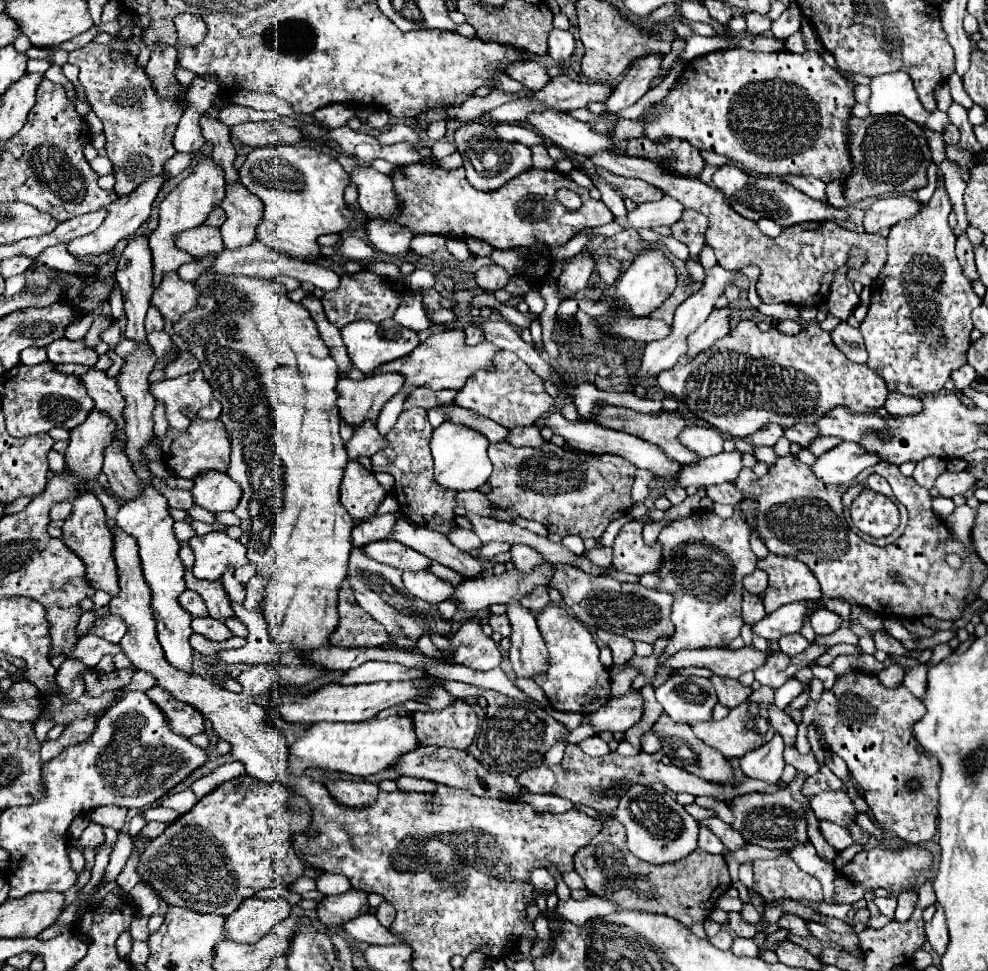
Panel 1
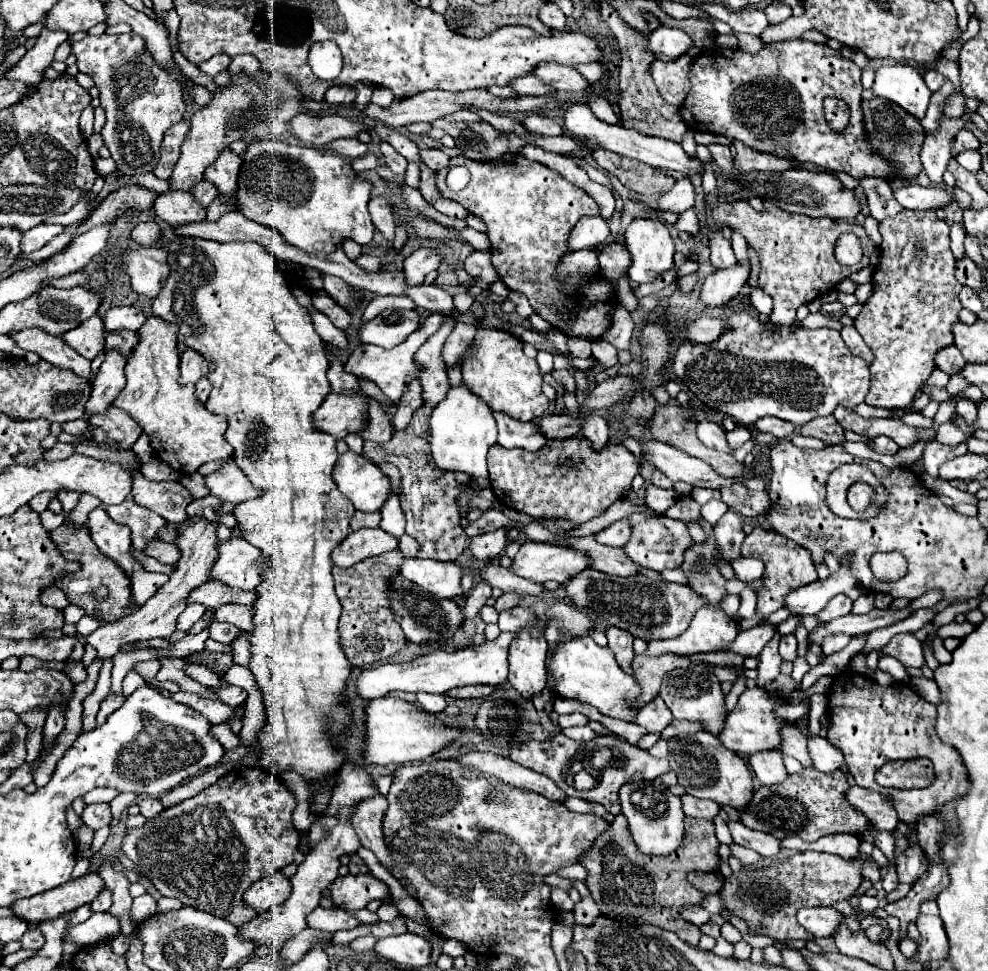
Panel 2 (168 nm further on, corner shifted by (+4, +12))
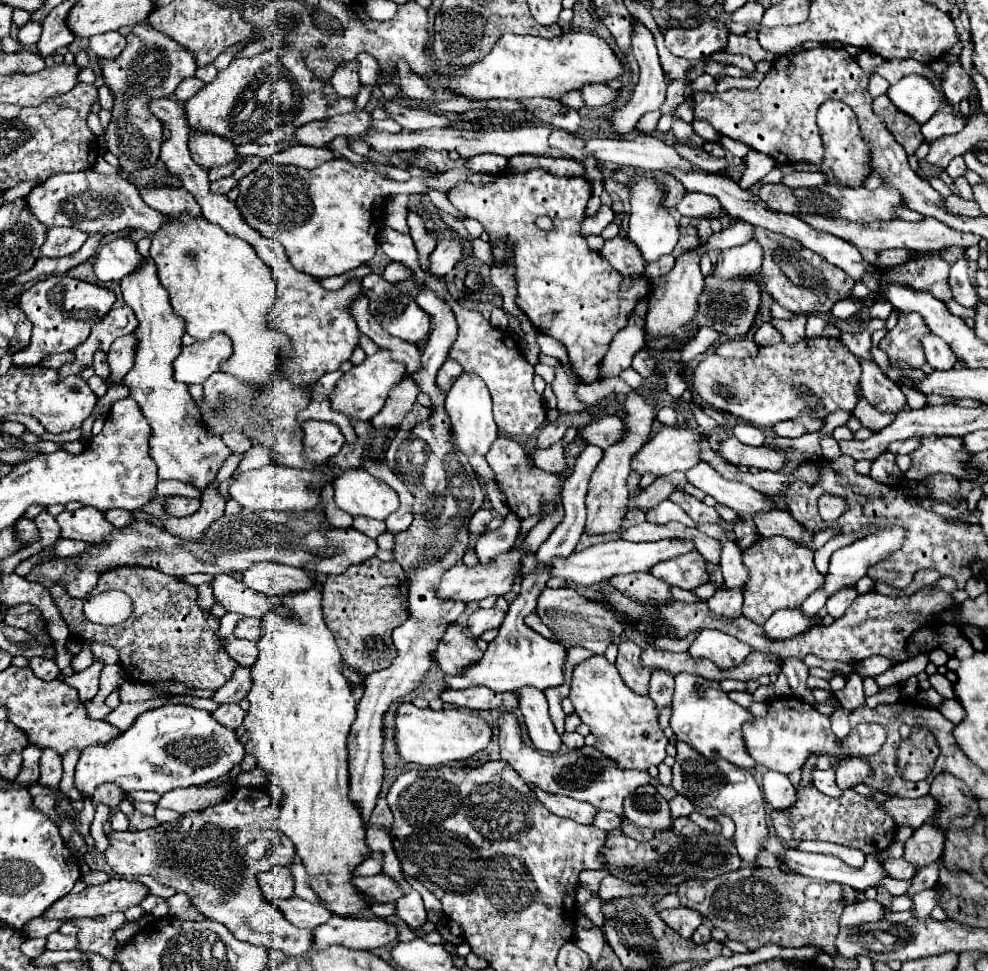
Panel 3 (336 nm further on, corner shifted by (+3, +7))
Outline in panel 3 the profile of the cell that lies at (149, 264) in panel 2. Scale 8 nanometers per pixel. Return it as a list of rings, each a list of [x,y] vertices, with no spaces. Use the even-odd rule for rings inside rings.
[[[114,239],[98,247],[94,275],[100,281],[120,281],[124,275],[132,273],[144,257],[136,251],[136,243],[130,239]]]

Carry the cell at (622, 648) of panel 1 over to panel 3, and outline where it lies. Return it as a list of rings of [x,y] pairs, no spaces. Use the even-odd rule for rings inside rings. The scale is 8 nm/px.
[[[620,641],[616,669],[632,691],[636,691],[638,695],[648,695],[650,671],[640,665],[640,655],[642,655],[642,649],[636,643]]]

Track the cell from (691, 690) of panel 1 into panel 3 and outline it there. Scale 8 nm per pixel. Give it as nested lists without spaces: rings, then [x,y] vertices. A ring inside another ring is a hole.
[[[676,675],[676,691],[672,701],[672,721],[670,727],[676,733],[678,741],[688,743],[704,757],[720,757],[730,761],[732,765],[752,769],[756,761],[752,761],[742,735],[742,725],[752,723],[754,717],[748,709],[730,701],[730,697],[720,689],[718,681],[710,681],[698,675]]]

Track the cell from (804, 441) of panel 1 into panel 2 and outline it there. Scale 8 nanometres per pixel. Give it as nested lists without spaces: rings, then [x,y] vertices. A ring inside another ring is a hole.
[[[825,416],[825,418],[815,418],[811,422],[807,422],[805,426],[801,426],[799,430],[801,436],[813,436],[819,438],[827,444],[841,444],[843,438],[843,428],[839,426],[839,422],[833,416]]]

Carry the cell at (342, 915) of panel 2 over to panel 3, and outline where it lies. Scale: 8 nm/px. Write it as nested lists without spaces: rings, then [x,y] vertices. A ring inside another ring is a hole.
[[[288,897],[284,901],[272,901],[272,903],[276,905],[276,909],[280,909],[280,913],[284,913],[284,917],[292,925],[300,929],[314,929],[330,919],[330,913],[322,905],[314,905],[300,897]]]

